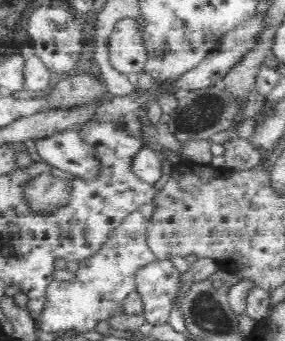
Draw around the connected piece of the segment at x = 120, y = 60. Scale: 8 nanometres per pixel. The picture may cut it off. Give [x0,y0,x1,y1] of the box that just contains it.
[108,19,146,79]

